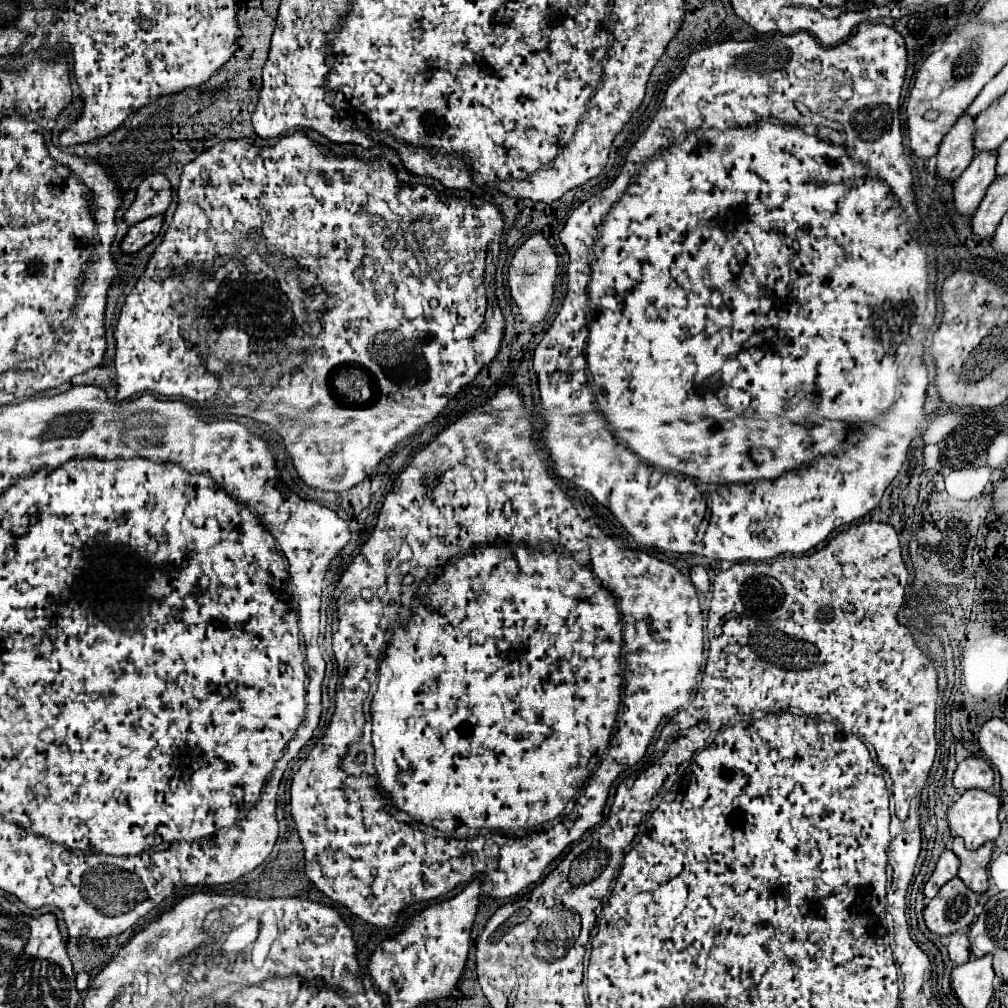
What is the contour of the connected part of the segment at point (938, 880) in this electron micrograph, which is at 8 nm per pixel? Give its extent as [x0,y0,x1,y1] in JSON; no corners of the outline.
[925,849,959,901]

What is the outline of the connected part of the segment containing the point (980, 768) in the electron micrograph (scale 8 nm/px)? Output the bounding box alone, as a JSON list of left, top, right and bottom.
[953,755,993,789]

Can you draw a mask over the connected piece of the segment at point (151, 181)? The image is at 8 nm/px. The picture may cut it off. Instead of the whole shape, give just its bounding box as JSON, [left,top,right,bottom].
[123,173,171,227]

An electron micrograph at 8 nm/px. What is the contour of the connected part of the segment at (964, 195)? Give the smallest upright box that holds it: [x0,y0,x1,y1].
[953,153,995,217]

